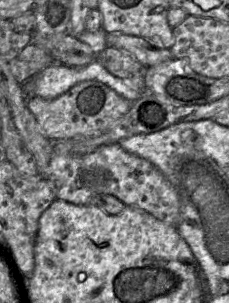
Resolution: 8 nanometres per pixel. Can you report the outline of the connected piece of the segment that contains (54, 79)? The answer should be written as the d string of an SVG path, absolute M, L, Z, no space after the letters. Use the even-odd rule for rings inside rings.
M97 60L82 68L72 68L62 64L49 65L26 81L23 89L26 97L54 99L83 81L101 82L131 103L139 99L143 93L112 75Z

